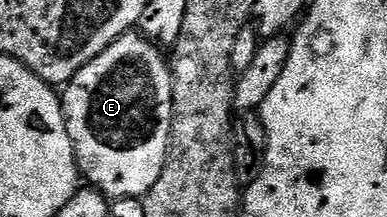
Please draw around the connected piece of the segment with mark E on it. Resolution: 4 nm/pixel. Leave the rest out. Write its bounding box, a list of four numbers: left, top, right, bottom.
[62,32,172,200]

